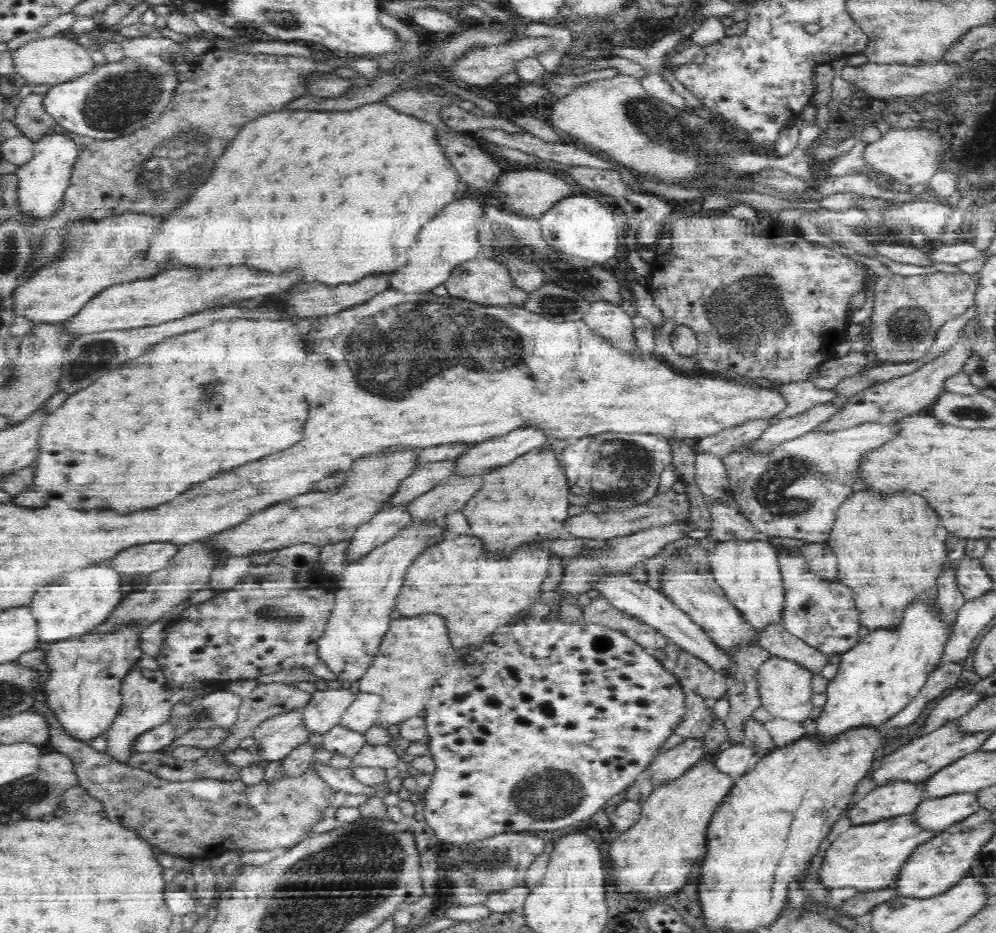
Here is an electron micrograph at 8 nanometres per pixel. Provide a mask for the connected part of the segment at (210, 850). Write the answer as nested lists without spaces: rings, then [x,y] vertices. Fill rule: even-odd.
[[[34,646],[34,651],[42,653],[42,663],[36,668],[36,674],[32,678],[32,710],[44,717],[44,724],[48,727],[48,744],[65,757],[68,757],[74,765],[79,786],[90,796],[103,802],[103,811],[107,819],[118,823],[124,829],[138,834],[148,843],[154,843],[162,851],[171,850],[172,844],[180,844],[178,836],[182,840],[182,856],[192,855],[196,858],[218,856],[227,850],[242,849],[244,851],[272,849],[278,852],[285,848],[297,845],[301,837],[308,833],[308,828],[319,822],[321,811],[330,806],[330,787],[314,771],[306,771],[299,777],[282,777],[277,783],[268,784],[262,781],[254,786],[244,785],[242,781],[220,782],[216,780],[195,780],[190,782],[166,782],[148,772],[133,769],[116,763],[106,753],[94,750],[90,745],[72,740],[58,717],[48,704],[45,686],[47,678],[51,676],[51,665],[47,662],[47,651],[42,646]]]

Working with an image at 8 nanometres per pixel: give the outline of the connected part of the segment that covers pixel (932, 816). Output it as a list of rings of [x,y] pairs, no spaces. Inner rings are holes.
[[[974,791],[929,798],[916,811],[924,827],[944,830],[964,820],[980,807],[978,791]]]

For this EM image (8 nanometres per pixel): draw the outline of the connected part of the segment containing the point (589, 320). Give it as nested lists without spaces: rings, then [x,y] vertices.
[[[598,301],[590,305],[583,321],[594,333],[604,338],[614,339],[626,348],[634,344],[632,317],[630,317],[620,305],[611,302]]]

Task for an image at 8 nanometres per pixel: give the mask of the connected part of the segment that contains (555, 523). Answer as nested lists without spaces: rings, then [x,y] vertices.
[[[527,452],[518,458],[514,458],[510,464],[492,469],[484,477],[481,490],[468,499],[468,502],[464,504],[460,511],[472,528],[472,536],[482,540],[486,556],[508,558],[522,546],[542,546],[538,542],[550,540],[548,544],[551,544],[552,541],[558,541],[558,538],[564,540],[567,536],[565,526],[567,520],[571,517],[568,514],[571,506],[568,495],[571,492],[568,492],[570,487],[566,484],[564,472],[560,470],[560,464],[558,464],[558,460],[552,452]]]

